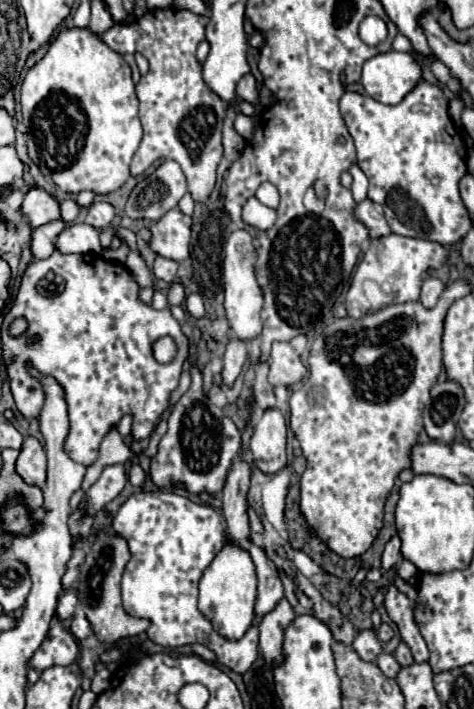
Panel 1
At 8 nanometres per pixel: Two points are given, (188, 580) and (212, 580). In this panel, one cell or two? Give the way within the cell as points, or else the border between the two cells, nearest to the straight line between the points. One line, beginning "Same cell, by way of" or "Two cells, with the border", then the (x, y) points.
Two cells, with the border (226, 543), (221, 551), (216, 552), (216, 557), (211, 565), (205, 569), (199, 583), (198, 594), (199, 611), (211, 622), (213, 629), (219, 635)

